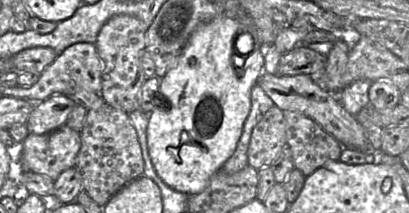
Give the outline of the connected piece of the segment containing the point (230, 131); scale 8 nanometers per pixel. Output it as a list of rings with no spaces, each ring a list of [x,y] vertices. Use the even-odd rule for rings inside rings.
[[[219,16],[196,28],[176,64],[160,79],[159,93],[168,107],[155,107],[149,114],[147,144],[158,176],[172,189],[188,195],[200,193],[234,153],[251,109],[251,90],[264,72],[264,54],[256,42],[249,41],[238,20]],[[241,40],[247,40],[244,58],[238,52]]]

